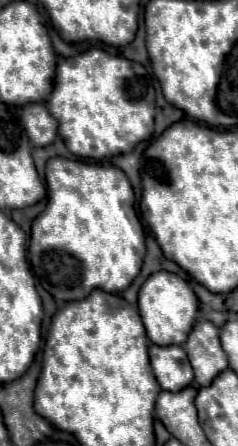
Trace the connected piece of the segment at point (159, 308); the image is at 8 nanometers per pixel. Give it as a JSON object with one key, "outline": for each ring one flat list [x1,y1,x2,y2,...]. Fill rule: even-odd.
{"outline":[[154,272,146,278,146,282,140,288,138,294,138,310,146,328,148,338,158,346,168,344,182,344,186,340,186,334,190,332,190,326,196,320,198,314,198,298,188,286,186,280,178,278,172,272]]}

